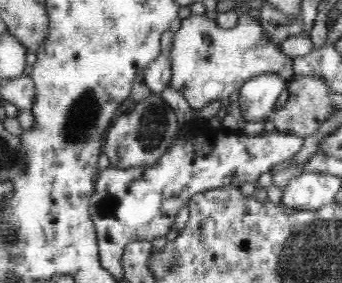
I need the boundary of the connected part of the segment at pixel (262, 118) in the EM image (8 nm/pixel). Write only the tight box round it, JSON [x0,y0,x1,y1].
[237,74,285,127]

